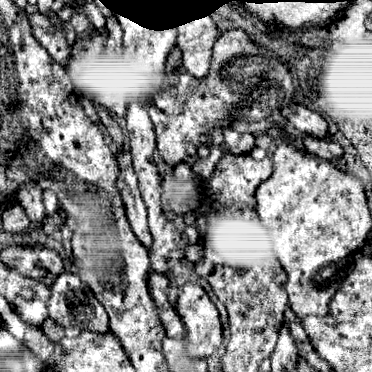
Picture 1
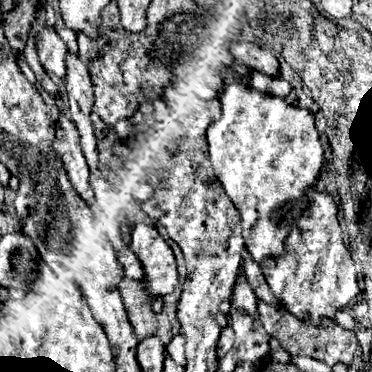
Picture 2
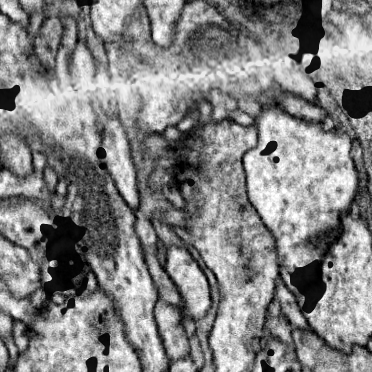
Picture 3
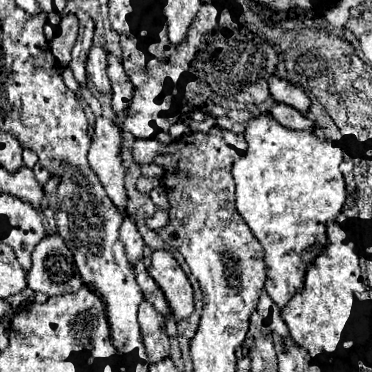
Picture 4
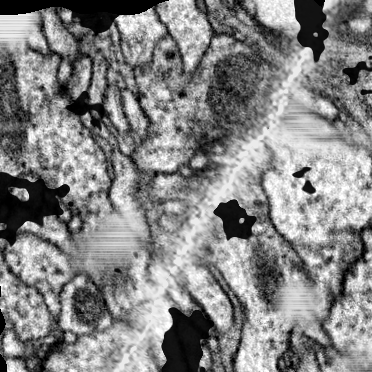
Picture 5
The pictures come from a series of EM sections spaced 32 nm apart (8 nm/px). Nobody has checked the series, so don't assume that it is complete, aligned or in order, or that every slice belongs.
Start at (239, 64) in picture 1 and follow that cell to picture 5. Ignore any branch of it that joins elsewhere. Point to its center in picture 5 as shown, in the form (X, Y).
(235, 90)

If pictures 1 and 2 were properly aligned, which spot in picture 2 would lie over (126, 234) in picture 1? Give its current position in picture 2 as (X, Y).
(68, 193)

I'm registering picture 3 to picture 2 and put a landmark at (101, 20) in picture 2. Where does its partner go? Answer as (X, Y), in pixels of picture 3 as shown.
(131, 34)

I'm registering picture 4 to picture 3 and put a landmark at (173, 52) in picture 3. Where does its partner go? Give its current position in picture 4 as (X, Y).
(189, 51)

